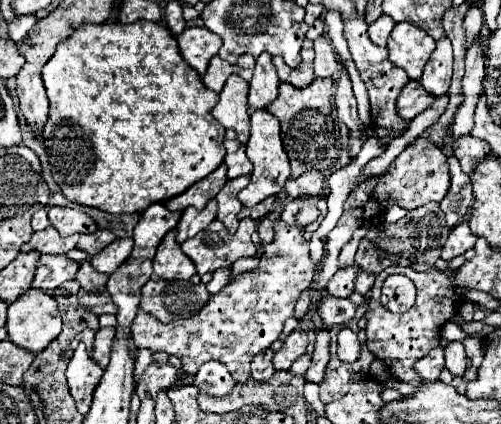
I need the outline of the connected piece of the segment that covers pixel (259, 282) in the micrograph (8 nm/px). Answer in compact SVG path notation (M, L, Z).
M304 206L300 208L300 216L298 216L298 228L296 226L288 226L286 222L278 222L276 224L276 236L274 240L266 246L264 256L260 258L260 264L256 270L252 272L244 272L240 276L236 276L232 282L228 282L218 294L210 294L206 306L194 314L188 320L174 320L168 324L162 324L160 320L156 320L154 316L146 314L144 310L138 310L136 320L132 322L132 338L136 342L138 348L150 348L152 352L166 352L166 354L174 354L182 360L182 370L186 374L196 374L198 368L204 362L210 360L218 360L222 362L228 372L232 374L232 378L236 382L246 382L250 378L250 360L264 348L268 348L280 334L282 334L282 324L284 320L288 320L294 314L294 304L300 298L302 290L306 290L312 280L314 274L318 272L318 264L312 262L310 254L308 254L308 242L304 238L304 232L300 230L304 224L314 222L318 218L318 208L314 206Z

